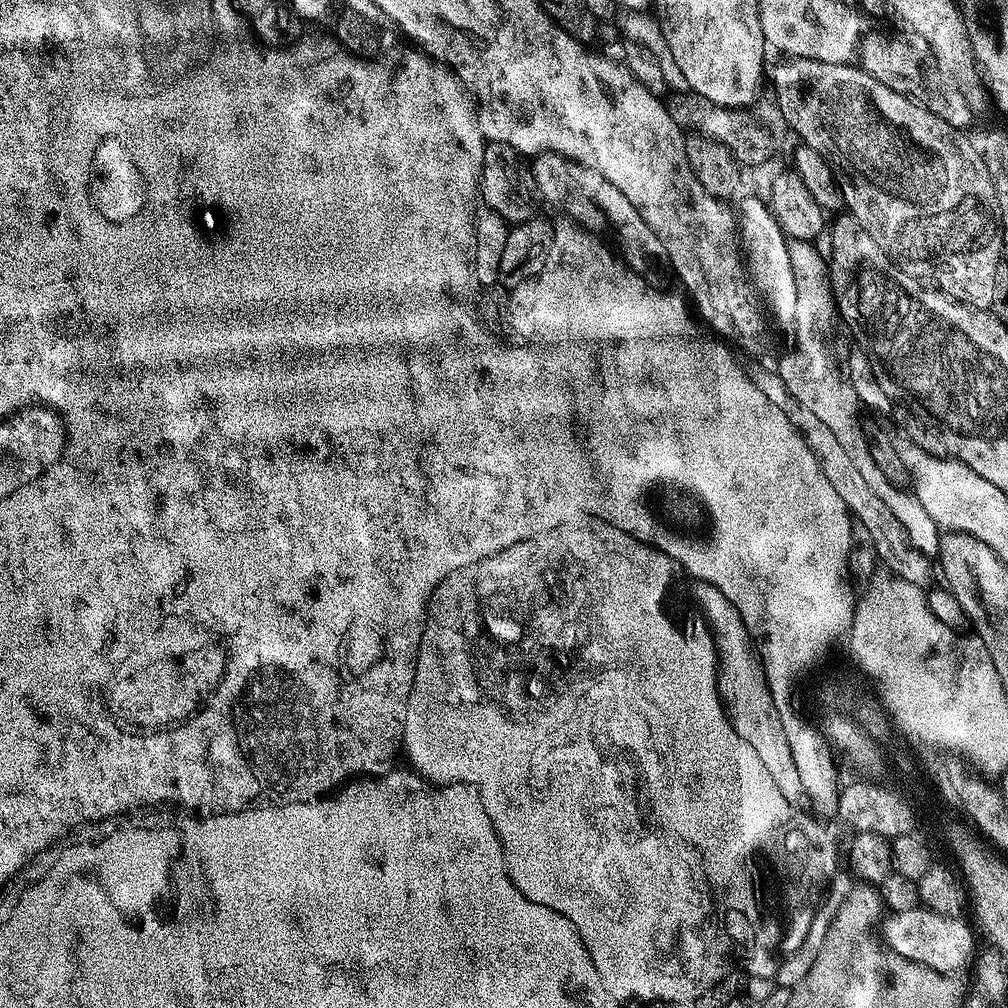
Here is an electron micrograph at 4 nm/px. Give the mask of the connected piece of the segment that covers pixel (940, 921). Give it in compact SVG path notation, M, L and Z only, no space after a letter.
M914 907L910 910L906 910L905 912L892 912L891 914L885 915L882 920L882 928L884 924L884 940L888 945L886 945L887 951L891 953L893 956L901 956L903 960L909 960L911 964L920 964L923 968L929 968L934 972L943 972L945 974L960 974L956 972L960 972L963 970L964 967L971 965L974 960L974 953L977 951L978 948L978 940L977 937L974 935L973 929L971 927L968 928L966 925L963 924L962 921L958 920L955 915L950 917L940 917L936 913L932 913L927 910L921 910L919 907Z

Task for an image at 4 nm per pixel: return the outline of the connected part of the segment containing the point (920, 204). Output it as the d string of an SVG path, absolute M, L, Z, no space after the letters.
M810 58L781 59L781 64L771 65L770 84L776 91L774 103L784 116L784 122L793 133L800 135L799 143L806 148L812 148L832 168L836 174L836 184L840 187L840 198L843 207L851 216L864 227L876 241L877 245L892 244L892 256L908 272L924 272L928 280L933 280L935 287L945 296L951 296L962 304L971 308L991 309L996 303L994 290L996 289L996 271L1000 261L1000 217L996 211L998 198L994 194L992 175L986 168L986 162L973 146L971 139L961 129L950 126L950 122L942 122L938 114L930 114L917 100L910 96L903 96L880 80L875 80L869 71L856 68L851 64L831 64Z

